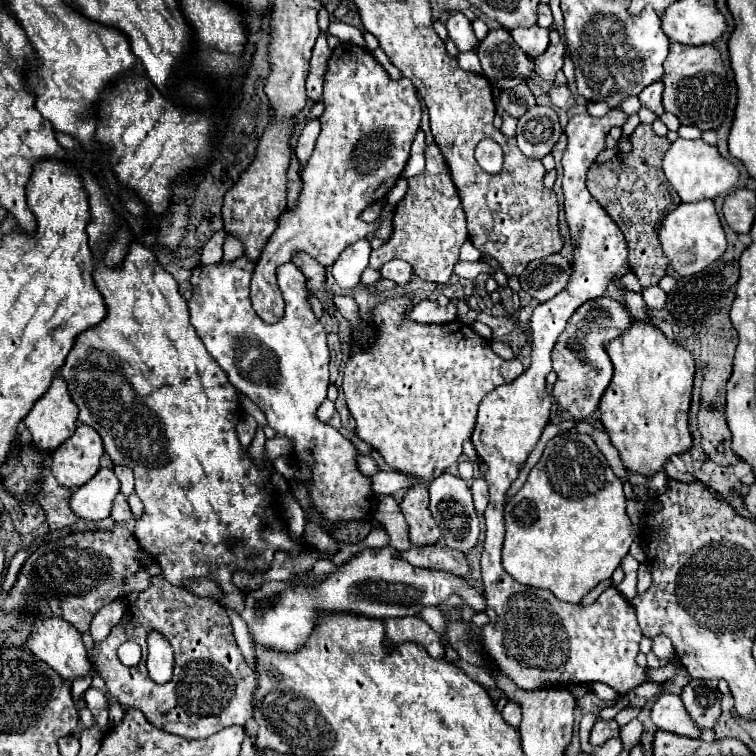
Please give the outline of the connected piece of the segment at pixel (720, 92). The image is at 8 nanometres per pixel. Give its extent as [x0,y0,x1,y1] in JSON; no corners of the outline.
[664,42,738,130]

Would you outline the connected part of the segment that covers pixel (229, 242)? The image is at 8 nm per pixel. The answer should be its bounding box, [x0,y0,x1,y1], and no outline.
[223,235,244,263]

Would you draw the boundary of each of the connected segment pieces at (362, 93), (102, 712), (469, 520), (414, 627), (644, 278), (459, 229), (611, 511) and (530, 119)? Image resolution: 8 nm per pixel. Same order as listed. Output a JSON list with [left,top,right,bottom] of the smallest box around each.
[[250,42,422,324],[84,688,108,718],[428,474,480,554],[384,616,444,658],[588,124,672,286],[370,144,468,284],[502,432,634,604],[516,106,562,160]]

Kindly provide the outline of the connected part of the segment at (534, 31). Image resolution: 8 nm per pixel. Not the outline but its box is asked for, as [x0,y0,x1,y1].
[510,26,548,58]

